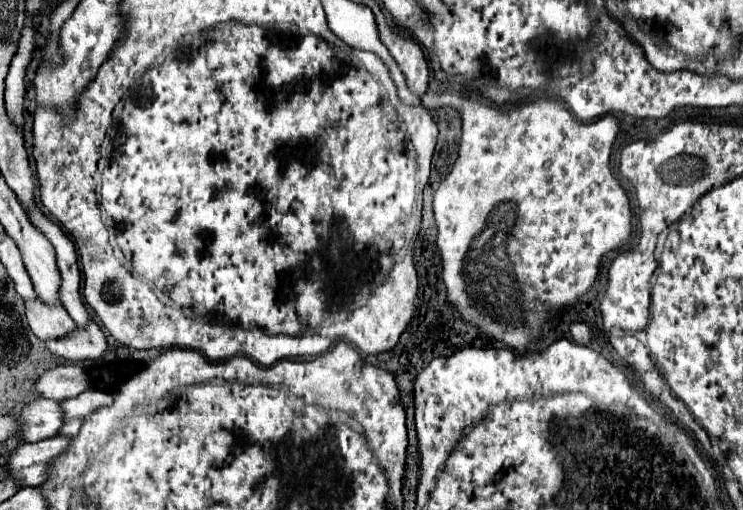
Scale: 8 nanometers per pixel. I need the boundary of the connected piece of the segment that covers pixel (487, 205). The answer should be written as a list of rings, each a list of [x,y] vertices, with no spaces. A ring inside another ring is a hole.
[[[458,99],[458,111],[462,113],[462,139],[458,149],[458,159],[450,171],[450,175],[440,183],[438,191],[434,193],[434,215],[438,219],[438,247],[442,253],[442,265],[444,265],[444,283],[448,289],[448,303],[456,307],[456,311],[462,315],[462,319],[470,321],[472,325],[480,327],[486,335],[494,337],[496,341],[502,341],[522,353],[526,345],[534,339],[538,339],[538,331],[542,323],[550,317],[550,313],[560,311],[566,305],[572,305],[578,297],[590,291],[598,277],[600,259],[604,253],[612,251],[612,243],[624,243],[630,235],[630,203],[620,187],[618,179],[612,175],[608,161],[612,143],[618,135],[618,121],[610,115],[600,117],[590,123],[576,121],[576,117],[562,105],[562,101],[552,99],[540,99],[536,103],[518,105],[512,107],[512,111],[500,111],[496,107],[476,103],[470,99]],[[504,253],[510,259],[510,273],[504,273]]]

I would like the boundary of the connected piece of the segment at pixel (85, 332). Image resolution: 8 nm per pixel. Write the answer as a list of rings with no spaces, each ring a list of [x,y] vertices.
[[[90,319],[84,327],[76,327],[70,335],[58,337],[58,339],[48,339],[46,347],[54,353],[60,355],[68,361],[78,361],[78,359],[98,359],[106,351],[106,337],[102,329]]]

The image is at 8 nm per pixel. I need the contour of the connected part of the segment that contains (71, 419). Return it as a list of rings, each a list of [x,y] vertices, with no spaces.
[[[94,389],[84,391],[78,397],[60,401],[60,409],[64,413],[64,425],[60,427],[58,435],[66,435],[66,437],[76,435],[76,431],[80,431],[84,415],[88,415],[88,413],[96,411],[96,407],[104,407],[108,403],[112,403],[112,395],[104,393],[104,391],[94,391]]]

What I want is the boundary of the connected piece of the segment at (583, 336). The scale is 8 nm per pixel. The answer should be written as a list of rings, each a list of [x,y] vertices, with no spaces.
[[[578,321],[570,323],[570,333],[572,333],[572,339],[576,343],[588,345],[588,341],[590,341],[590,327],[586,323],[578,323]]]

